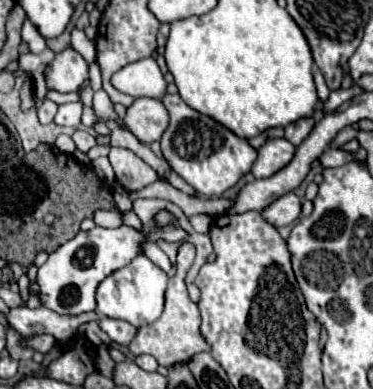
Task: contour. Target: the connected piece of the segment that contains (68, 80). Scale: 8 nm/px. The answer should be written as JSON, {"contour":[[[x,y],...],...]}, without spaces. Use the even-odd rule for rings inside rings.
{"contour":[[[66,48],[44,68],[44,78],[48,90],[78,92],[88,80],[88,62],[74,48]]]}

